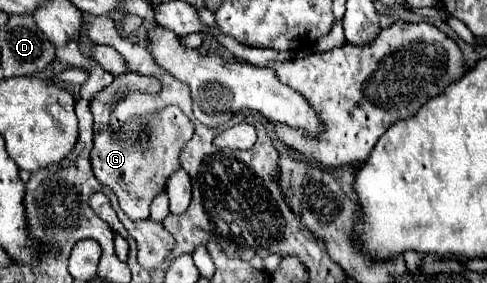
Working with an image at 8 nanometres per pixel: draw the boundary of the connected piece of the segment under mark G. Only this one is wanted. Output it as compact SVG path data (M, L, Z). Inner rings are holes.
M128 72L122 76L116 76L110 86L100 90L92 102L90 110L94 116L94 150L92 150L92 168L100 184L108 186L120 202L120 208L126 212L132 220L144 220L148 218L148 206L156 198L156 192L162 192L166 188L168 176L172 172L180 170L180 152L184 144L194 136L194 124L180 112L180 108L164 108L162 112L156 112L152 116L152 124L142 124L140 120L130 120L124 126L124 132L120 136L112 136L112 130L108 126L112 108L116 102L132 92L134 88L138 92L154 94L154 82L158 82L152 76L140 76L136 72ZM178 122L182 124L178 126ZM182 132L182 138L174 138L172 134ZM176 164L176 168L174 168Z

